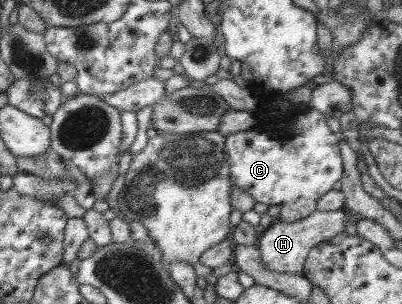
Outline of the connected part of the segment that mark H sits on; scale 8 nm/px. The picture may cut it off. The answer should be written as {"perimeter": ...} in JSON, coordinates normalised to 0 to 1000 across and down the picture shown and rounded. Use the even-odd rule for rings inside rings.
{"perimeter":[[[858,684],[836,694],[781,691],[771,707],[731,730],[682,727],[639,786],[637,809],[657,878],[687,895],[751,901],[766,829],[796,796],[858,760],[871,701]]]}

